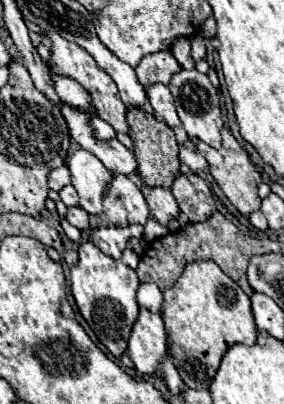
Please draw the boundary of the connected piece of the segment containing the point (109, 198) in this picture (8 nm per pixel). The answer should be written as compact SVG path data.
M114 173L114 181L104 199L104 213L108 221L118 227L146 223L150 211L142 191L128 179Z

